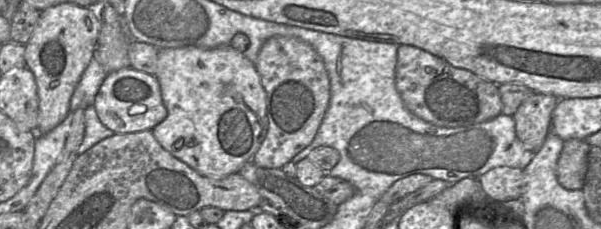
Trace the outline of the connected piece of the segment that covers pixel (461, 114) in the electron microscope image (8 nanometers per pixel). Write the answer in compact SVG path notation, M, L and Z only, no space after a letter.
M400 44L397 49L395 85L405 107L416 117L439 127L469 127L489 121L502 114L498 85L473 72L456 68L440 57L411 45Z

